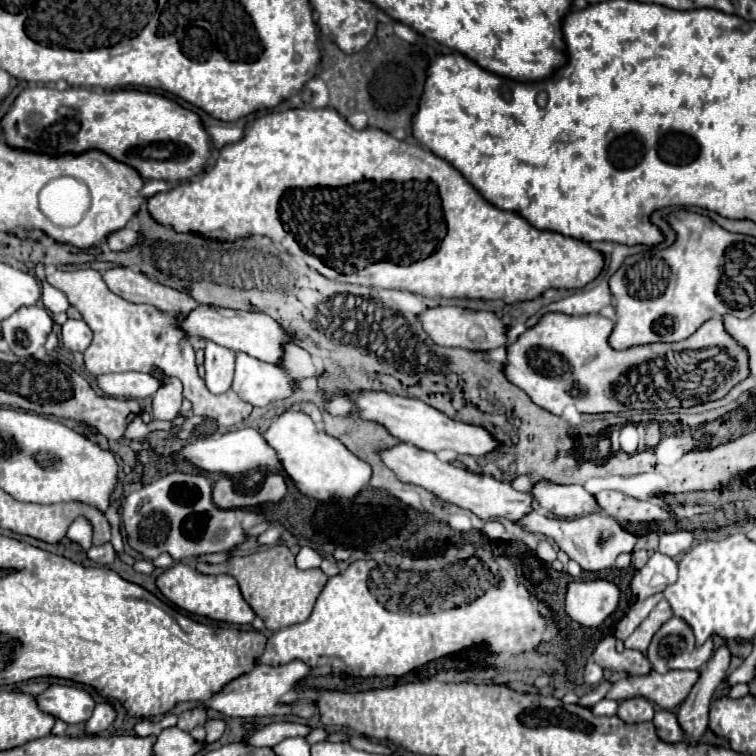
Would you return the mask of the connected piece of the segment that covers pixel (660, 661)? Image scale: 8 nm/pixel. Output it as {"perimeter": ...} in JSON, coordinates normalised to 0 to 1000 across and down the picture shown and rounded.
{"perimeter":[[[897,815],[886,817],[862,844],[857,857],[857,873],[870,889],[881,886],[926,886],[944,862],[944,849],[937,844],[921,857],[915,831]]]}

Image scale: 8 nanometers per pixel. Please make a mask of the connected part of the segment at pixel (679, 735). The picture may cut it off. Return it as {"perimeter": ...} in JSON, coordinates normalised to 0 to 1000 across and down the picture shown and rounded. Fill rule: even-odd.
{"perimeter":[[[870,939],[865,944],[862,955],[865,955],[868,966],[870,966],[870,974],[878,981],[902,981],[905,979],[905,966],[899,963],[892,942],[886,942],[886,939]]]}

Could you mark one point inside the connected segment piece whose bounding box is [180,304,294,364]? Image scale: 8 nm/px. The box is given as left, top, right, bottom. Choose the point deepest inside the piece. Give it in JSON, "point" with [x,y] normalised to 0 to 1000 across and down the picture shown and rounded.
{"point":[337,442]}

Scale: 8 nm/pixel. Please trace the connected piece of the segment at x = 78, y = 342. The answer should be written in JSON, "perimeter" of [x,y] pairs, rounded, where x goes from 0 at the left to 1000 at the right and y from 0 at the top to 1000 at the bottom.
{"perimeter":[[[87,423],[82,429],[82,452],[95,466],[111,466],[122,450],[122,437],[111,423]]]}

